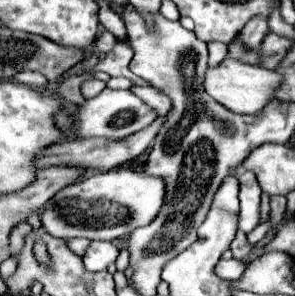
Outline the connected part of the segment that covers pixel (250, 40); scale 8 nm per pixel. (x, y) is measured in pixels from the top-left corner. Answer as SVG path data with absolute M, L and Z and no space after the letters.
M254 16L240 32L240 38L244 42L246 48L250 50L258 50L262 46L262 40L264 36L268 34L268 24L266 24L266 18L264 16Z

